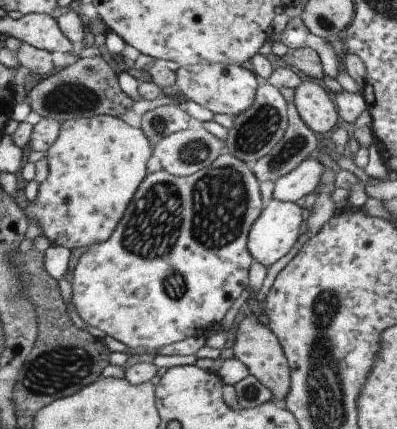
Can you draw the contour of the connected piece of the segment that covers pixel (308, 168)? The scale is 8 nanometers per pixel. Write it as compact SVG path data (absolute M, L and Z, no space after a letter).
M307 158L296 170L285 174L276 183L274 199L284 202L299 201L316 189L325 167L317 158Z

